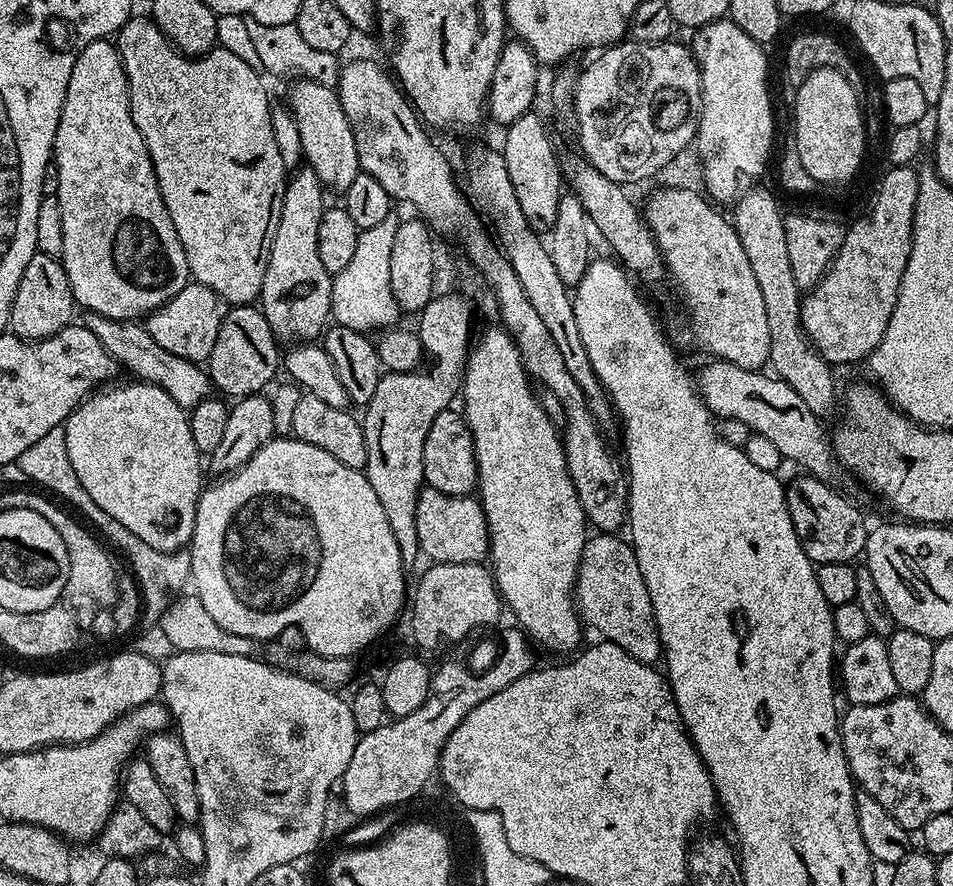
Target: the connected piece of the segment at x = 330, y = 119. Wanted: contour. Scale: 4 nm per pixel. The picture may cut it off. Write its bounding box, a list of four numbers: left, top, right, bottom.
[287,79,360,194]

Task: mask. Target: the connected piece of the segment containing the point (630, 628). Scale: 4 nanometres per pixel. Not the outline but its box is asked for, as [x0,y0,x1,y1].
[574,532,662,665]

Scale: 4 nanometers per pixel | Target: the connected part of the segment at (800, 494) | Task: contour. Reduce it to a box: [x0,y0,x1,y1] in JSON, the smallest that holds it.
[786,474,870,565]

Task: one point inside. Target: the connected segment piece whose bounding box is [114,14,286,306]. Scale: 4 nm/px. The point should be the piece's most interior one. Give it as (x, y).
(206, 121)

